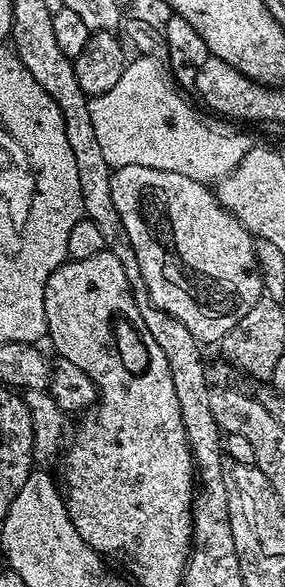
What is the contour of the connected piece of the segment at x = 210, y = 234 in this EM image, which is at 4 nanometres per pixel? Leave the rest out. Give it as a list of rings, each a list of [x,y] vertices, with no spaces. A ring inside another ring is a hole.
[[[125,165],[111,171],[111,192],[113,206],[121,213],[121,225],[129,233],[133,253],[137,253],[137,262],[146,275],[157,273],[158,284],[162,287],[176,289],[185,295],[207,295],[207,303],[193,303],[197,311],[219,315],[221,319],[215,325],[221,325],[224,333],[229,333],[259,299],[264,298],[263,278],[259,275],[259,266],[255,264],[255,239],[235,219],[230,212],[220,205],[216,194],[206,182],[191,180],[181,173],[168,169],[149,168],[146,165]],[[223,231],[231,231],[231,247],[223,243],[219,247],[219,238]],[[211,275],[223,279],[223,295],[211,291]]]

